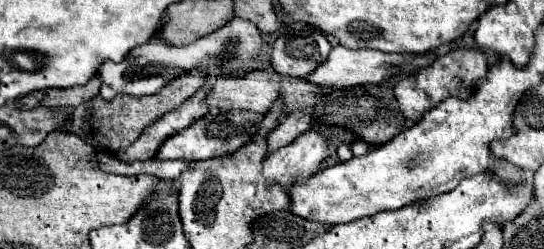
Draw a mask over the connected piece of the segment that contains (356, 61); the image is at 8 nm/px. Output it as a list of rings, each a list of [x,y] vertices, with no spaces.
[[[342,45],[332,47],[330,55],[326,57],[326,63],[318,65],[318,69],[314,73],[310,73],[306,79],[316,85],[318,89],[344,89],[344,87],[354,87],[354,85],[364,85],[364,83],[380,83],[388,77],[392,77],[394,65],[400,67],[400,71],[404,73],[414,73],[418,69],[422,69],[424,65],[430,65],[434,61],[436,53],[426,53],[426,55],[418,55],[410,59],[404,55],[390,55],[390,53],[382,53],[382,51],[374,51],[374,49],[346,49]]]

